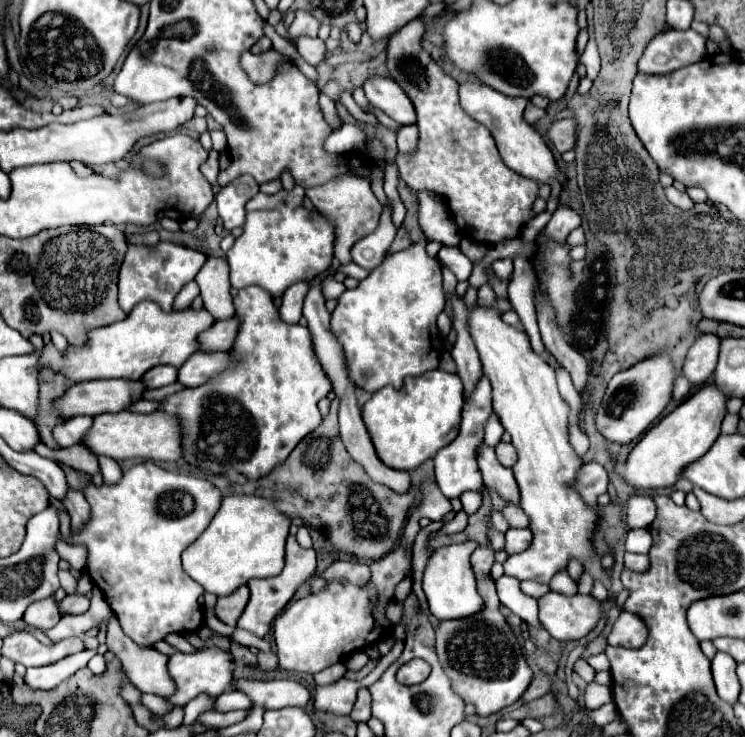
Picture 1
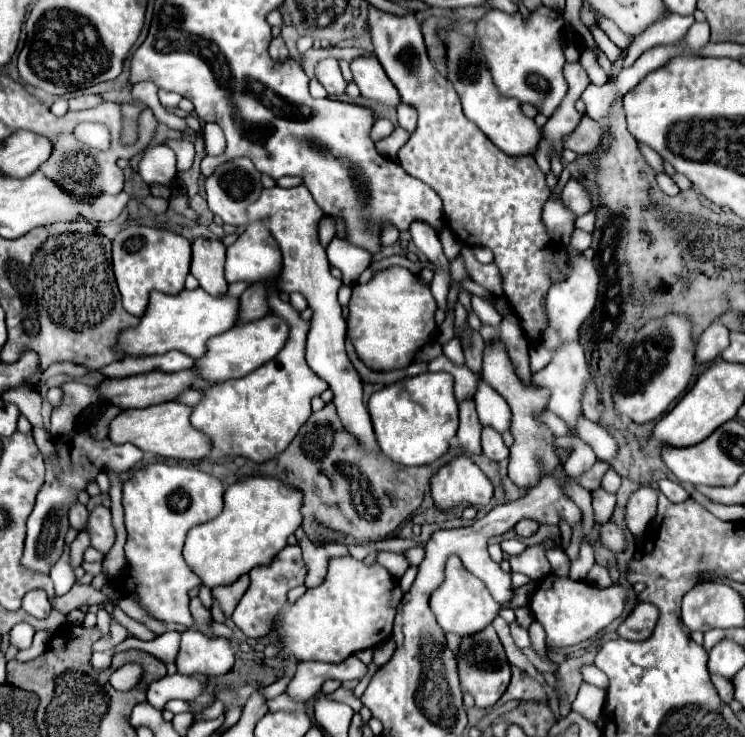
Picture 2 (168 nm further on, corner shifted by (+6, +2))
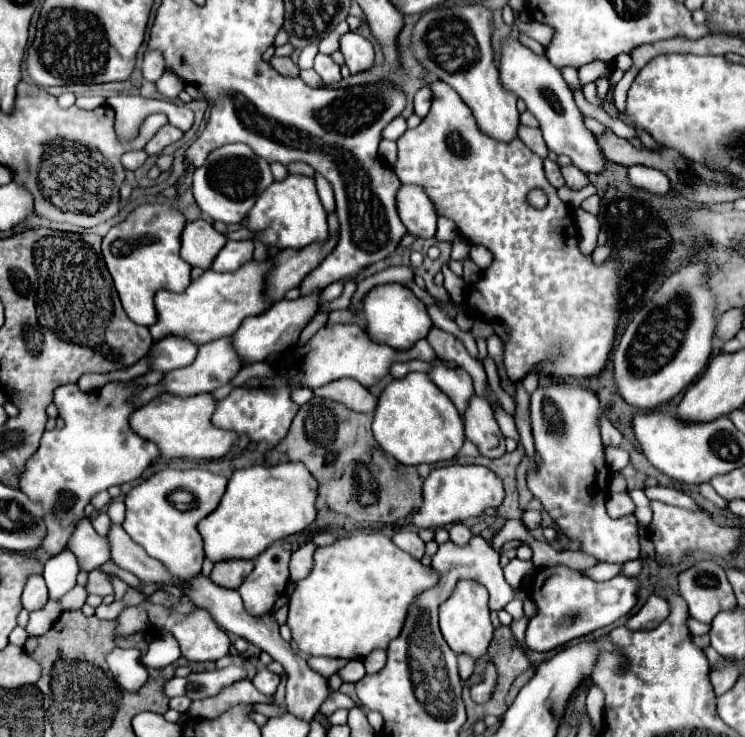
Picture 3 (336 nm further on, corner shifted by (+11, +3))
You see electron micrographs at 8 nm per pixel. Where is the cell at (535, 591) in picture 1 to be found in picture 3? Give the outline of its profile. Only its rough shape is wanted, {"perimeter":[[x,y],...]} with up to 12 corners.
{"perimeter":[[459,581],[439,607],[439,627],[455,653],[475,661],[493,635],[487,589]]}

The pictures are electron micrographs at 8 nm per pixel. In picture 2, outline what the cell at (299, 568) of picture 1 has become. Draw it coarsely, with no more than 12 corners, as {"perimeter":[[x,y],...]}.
{"perimeter":[[286,546],[250,572],[250,588],[232,620],[262,638],[304,584],[300,546]]}

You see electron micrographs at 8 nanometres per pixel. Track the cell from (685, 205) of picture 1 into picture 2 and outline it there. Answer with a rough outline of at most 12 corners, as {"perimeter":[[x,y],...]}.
{"perimeter":[[656,174],[658,186],[668,194],[676,196],[680,188],[668,174]]}

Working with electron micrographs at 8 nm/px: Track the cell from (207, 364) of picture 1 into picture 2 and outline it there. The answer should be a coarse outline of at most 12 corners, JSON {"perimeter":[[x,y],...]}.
{"perimeter":[[276,314],[208,340],[196,360],[208,382],[242,378],[288,338]]}

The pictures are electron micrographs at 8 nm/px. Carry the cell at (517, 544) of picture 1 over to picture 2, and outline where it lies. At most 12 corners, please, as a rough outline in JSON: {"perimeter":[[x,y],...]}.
{"perimeter":[[530,518],[516,524],[518,536],[532,536],[540,526]]}

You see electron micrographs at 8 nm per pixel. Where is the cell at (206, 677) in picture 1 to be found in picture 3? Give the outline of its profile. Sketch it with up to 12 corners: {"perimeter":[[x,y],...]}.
{"perimeter":[[197,609],[171,633],[187,661],[229,653],[223,629]]}

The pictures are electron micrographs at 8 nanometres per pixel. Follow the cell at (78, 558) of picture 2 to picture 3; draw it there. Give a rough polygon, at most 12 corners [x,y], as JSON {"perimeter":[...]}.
{"perimeter":[[99,513],[91,523],[99,535],[109,531],[111,519]]}

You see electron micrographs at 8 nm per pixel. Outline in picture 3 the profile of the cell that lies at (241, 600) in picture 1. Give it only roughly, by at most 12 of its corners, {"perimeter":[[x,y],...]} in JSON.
{"perimeter":[[251,561],[217,563],[211,581],[225,589],[239,589],[251,573]]}

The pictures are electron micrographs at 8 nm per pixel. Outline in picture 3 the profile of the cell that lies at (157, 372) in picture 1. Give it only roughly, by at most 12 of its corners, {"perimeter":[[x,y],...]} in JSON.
{"perimeter":[[167,337],[151,345],[151,371],[191,365],[197,345]]}

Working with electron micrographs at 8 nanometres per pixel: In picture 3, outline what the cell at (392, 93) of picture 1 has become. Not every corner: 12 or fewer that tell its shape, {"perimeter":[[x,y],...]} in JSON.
{"perimeter":[[349,31],[341,53],[351,75],[373,69],[373,45]]}

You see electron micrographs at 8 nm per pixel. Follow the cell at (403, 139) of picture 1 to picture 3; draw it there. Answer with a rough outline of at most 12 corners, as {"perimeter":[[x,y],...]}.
{"perimeter":[[423,87],[413,97],[415,115],[425,117],[431,93]]}

